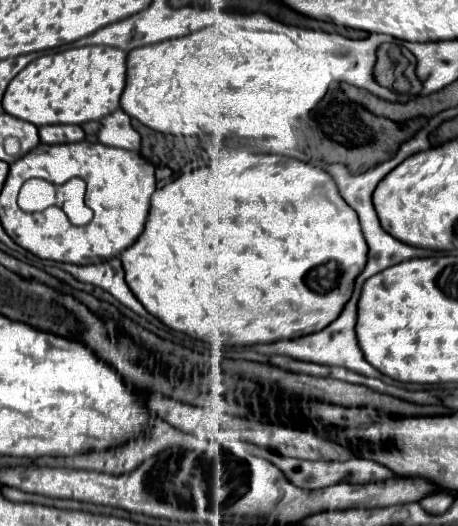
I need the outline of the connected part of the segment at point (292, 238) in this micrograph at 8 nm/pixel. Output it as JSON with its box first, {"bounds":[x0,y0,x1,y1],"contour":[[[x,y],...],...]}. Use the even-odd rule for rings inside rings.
{"bounds":[118,150,366,346],"contour":[[[234,150],[230,156],[220,158],[220,162],[214,158],[206,168],[200,168],[200,170],[196,170],[196,172],[192,172],[192,174],[184,174],[184,176],[176,178],[174,182],[170,182],[170,184],[166,184],[166,186],[158,188],[158,190],[154,192],[154,196],[152,196],[150,212],[148,212],[146,228],[144,228],[142,236],[138,236],[138,240],[136,240],[130,248],[126,248],[118,258],[122,260],[122,268],[124,268],[124,274],[126,274],[126,284],[128,284],[128,288],[132,290],[132,294],[142,302],[142,306],[144,306],[152,316],[156,316],[156,318],[158,318],[160,322],[164,322],[168,328],[178,330],[178,332],[184,332],[184,334],[188,334],[188,336],[192,336],[192,338],[198,338],[198,340],[204,340],[204,342],[208,342],[208,344],[248,346],[248,344],[278,342],[278,340],[284,340],[284,338],[298,338],[298,336],[306,336],[306,334],[312,334],[312,332],[318,332],[318,330],[326,328],[332,320],[336,320],[336,318],[338,318],[338,314],[342,312],[344,304],[348,302],[350,294],[352,294],[352,286],[354,286],[356,276],[358,276],[358,274],[362,272],[362,268],[366,266],[366,240],[364,240],[364,236],[362,236],[362,230],[360,230],[360,222],[358,222],[356,212],[354,212],[346,202],[344,202],[344,198],[340,196],[340,192],[338,192],[338,188],[336,188],[334,180],[332,180],[326,172],[322,172],[320,168],[310,166],[310,164],[306,164],[306,162],[292,160],[292,158],[290,158],[290,160],[286,160],[284,164],[272,164],[272,166],[268,166],[266,162],[264,162],[264,164],[260,164],[260,154],[250,154],[250,152],[246,152],[246,150],[238,150],[238,152]]]}

